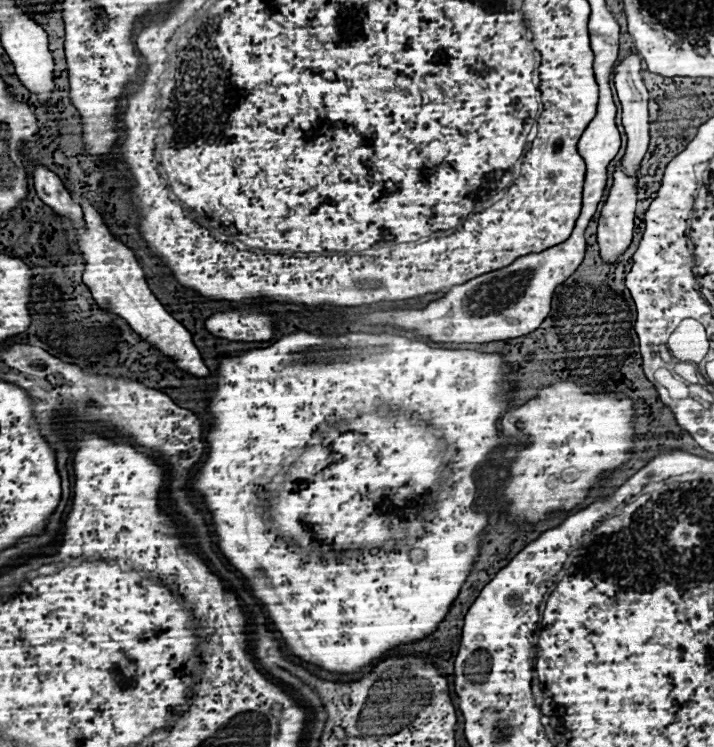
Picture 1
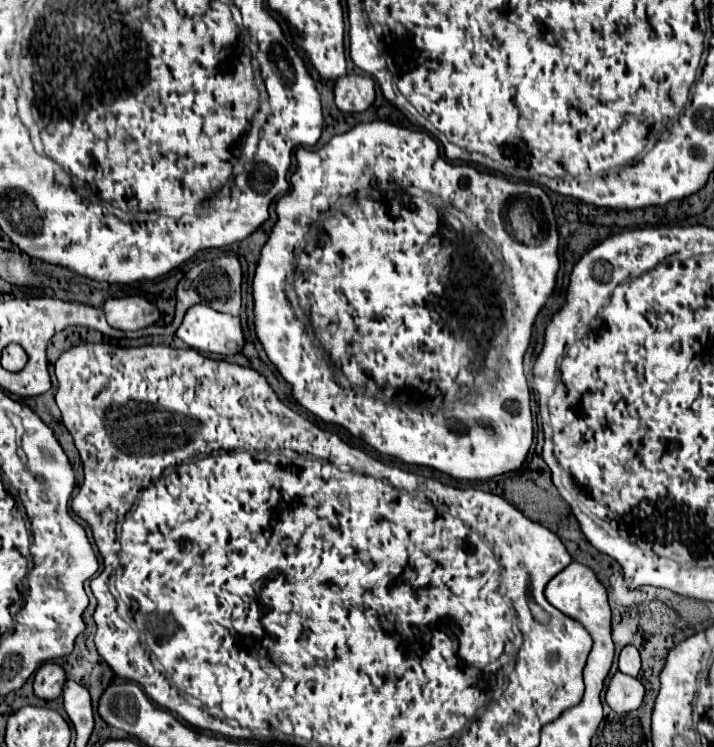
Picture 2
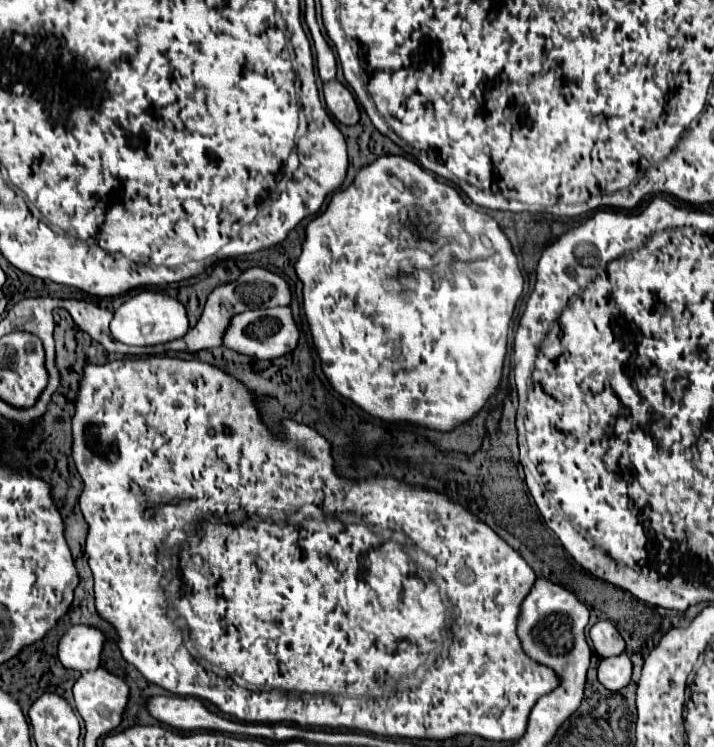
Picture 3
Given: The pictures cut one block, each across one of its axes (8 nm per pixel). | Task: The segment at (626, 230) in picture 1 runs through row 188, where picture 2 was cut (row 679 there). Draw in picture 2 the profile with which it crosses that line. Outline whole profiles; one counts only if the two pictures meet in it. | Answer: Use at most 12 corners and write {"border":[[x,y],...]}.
{"border":[[616,672],[606,702],[616,714],[642,704],[638,678]]}

